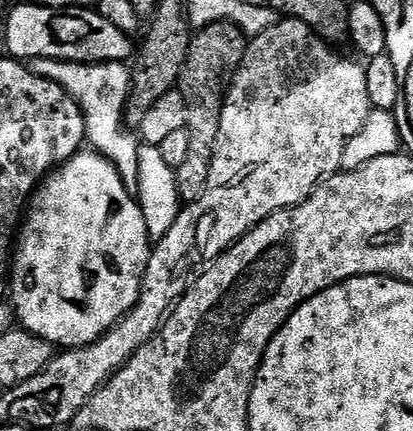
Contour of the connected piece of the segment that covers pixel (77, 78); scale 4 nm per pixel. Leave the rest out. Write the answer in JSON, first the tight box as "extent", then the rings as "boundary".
{"extent":[26,59,141,197],"boundary":[[[30,59],[26,65],[30,73],[56,82],[76,100],[85,118],[87,143],[116,166],[130,196],[137,197],[141,143],[137,135],[130,136],[122,132],[126,102],[130,96],[131,69],[123,61],[84,64],[52,59]]]}

